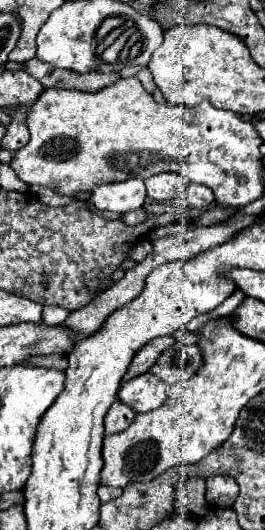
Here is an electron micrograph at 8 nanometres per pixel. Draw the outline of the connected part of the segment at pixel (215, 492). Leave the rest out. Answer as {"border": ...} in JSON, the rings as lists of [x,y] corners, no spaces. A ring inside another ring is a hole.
{"border":[[[217,474],[207,478],[207,502],[215,504],[219,508],[231,508],[233,502],[239,496],[239,486],[235,482],[235,478],[227,476],[227,474]]]}

